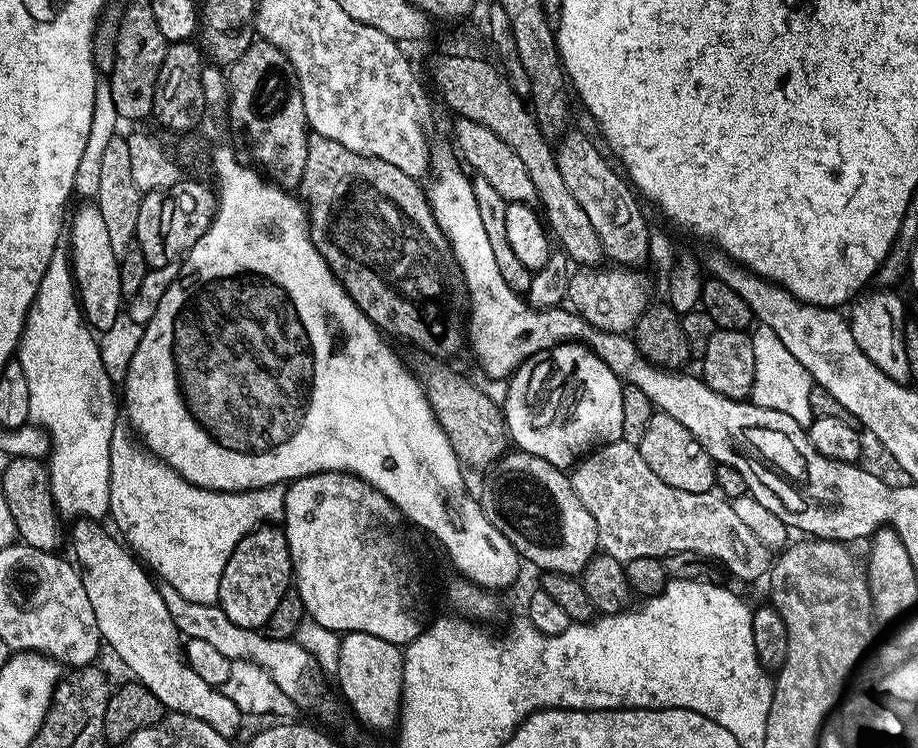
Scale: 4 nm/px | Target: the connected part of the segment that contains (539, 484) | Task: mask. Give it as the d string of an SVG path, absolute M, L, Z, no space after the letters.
M509 450L487 469L484 481L480 484L478 499L480 508L490 518L490 522L514 546L521 561L540 568L541 573L560 572L573 576L583 572L590 558L597 555L600 539L598 526L594 526L594 518L590 518L590 510L582 506L578 494L574 490L569 473L563 468L555 468L550 462L538 458L529 452Z

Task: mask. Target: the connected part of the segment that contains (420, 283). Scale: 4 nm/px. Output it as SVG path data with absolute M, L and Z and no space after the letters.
M315 134L308 137L308 152L302 157L302 164L304 164L304 172L302 168L298 176L298 185L300 184L298 192L304 201L304 207L308 210L308 226L312 229L314 246L322 254L322 258L328 263L341 286L352 297L353 302L366 314L366 318L370 318L373 324L389 337L397 336L398 339L420 348L416 350L423 355L452 358L448 356L458 355L463 348L465 351L466 313L470 307L468 286L464 283L464 272L458 266L450 242L434 218L425 189L420 184L421 181L415 176L402 174L402 170L398 170L398 166L390 166L390 162L371 160L369 156L363 156L354 150L346 150L346 146L342 146L342 142L330 142L330 138L322 138Z

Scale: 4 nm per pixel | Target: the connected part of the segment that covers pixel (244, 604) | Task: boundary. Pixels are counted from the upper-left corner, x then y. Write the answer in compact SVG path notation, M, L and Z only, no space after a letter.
M258 526L243 536L238 546L234 546L226 570L222 570L218 603L226 618L243 628L263 629L270 614L274 614L274 606L278 606L282 594L290 591L294 580L290 550L283 531L279 527L268 527L276 526Z

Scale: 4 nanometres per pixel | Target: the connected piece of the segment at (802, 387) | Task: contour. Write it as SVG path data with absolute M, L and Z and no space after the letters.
M760 326L757 329L751 333L754 346L751 403L770 410L782 410L782 414L790 414L790 418L799 424L811 424L814 419L810 410L810 390L814 386L811 374L804 369L802 362L798 362L798 358L794 358L794 354L790 354L790 350L786 350L786 346L782 346L782 338L778 338L772 328Z

